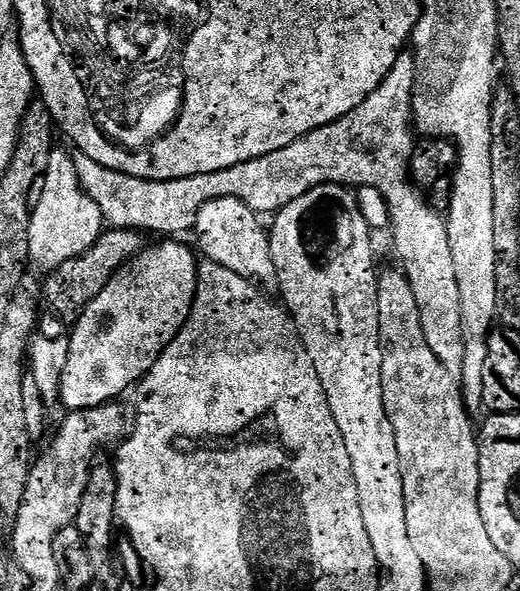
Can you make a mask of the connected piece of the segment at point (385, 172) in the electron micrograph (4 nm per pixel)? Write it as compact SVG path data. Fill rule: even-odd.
M402 53L395 61L391 73L383 77L379 89L375 89L375 93L371 93L371 97L367 97L363 105L351 109L351 113L319 129L307 132L303 137L291 141L291 145L275 149L275 153L267 153L243 165L235 165L231 169L219 169L215 173L203 173L171 181L147 181L99 165L82 154L74 158L73 165L77 170L77 179L82 189L87 193L87 197L91 197L91 201L95 201L95 205L99 205L102 220L110 228L142 233L154 231L157 237L181 237L184 236L181 235L184 231L192 232L199 209L203 209L207 201L215 201L219 197L235 197L258 213L264 211L276 213L281 208L291 205L291 201L303 197L303 193L324 183L340 183L342 187L350 189L374 187L387 201L393 251L401 262L399 267L405 280L411 285L411 293L415 293L415 305L419 305L419 321L423 321L423 337L427 337L431 353L439 357L439 361L449 370L450 375L457 377L460 376L463 365L463 335L461 298L458 282L455 281L455 265L451 261L449 225L446 216L414 187L413 180L409 177L409 159L413 156L415 146L415 128L412 124L414 85L415 65L412 54Z

